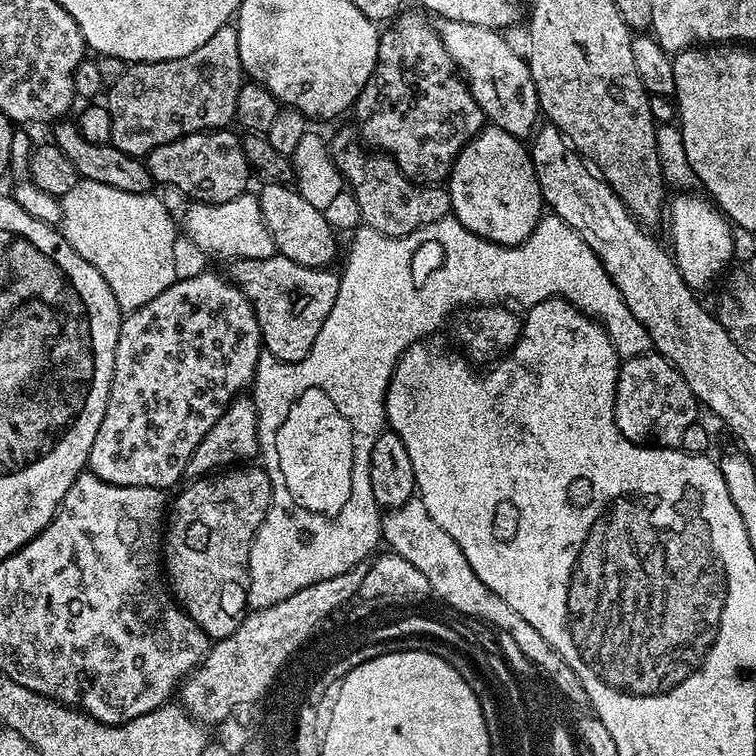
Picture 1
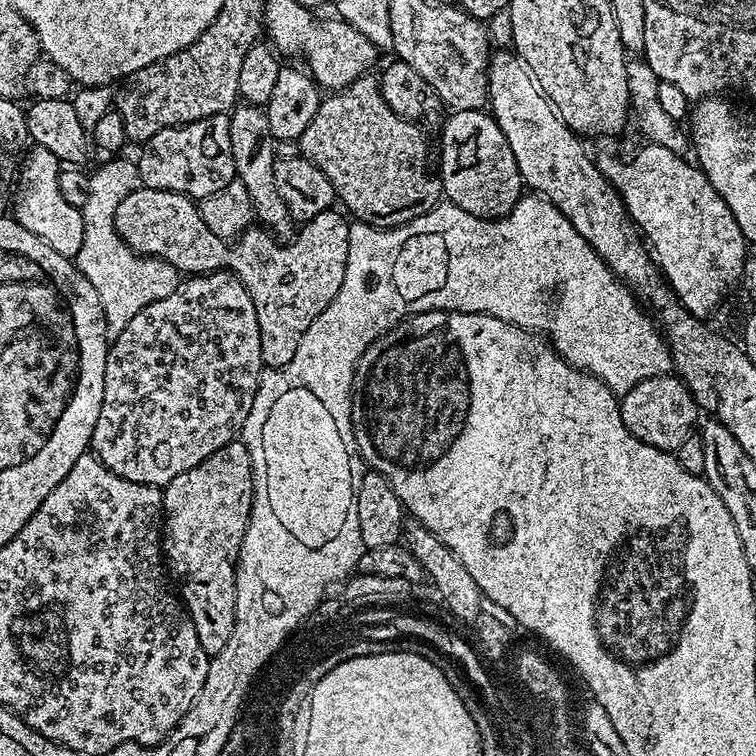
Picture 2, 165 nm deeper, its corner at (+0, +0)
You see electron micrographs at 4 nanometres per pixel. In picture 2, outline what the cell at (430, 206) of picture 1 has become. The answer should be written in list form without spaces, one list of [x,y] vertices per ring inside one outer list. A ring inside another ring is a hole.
[[[369,74],[321,99],[318,114],[300,136],[298,152],[330,178],[337,201],[344,203],[359,223],[399,228],[442,200],[439,179],[428,173],[428,144],[423,131],[419,123],[390,110],[382,98],[379,79]]]

